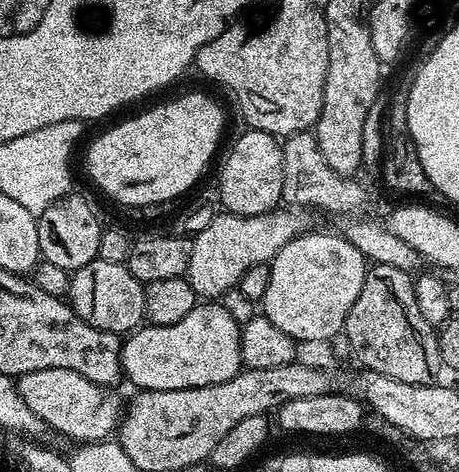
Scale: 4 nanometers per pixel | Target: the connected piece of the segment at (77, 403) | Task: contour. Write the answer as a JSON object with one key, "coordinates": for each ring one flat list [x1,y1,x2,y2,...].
{"coordinates":[[44,368,28,372,17,379,18,394,44,420,51,431,63,434,66,438,76,438,76,442,107,441,117,431,124,417,124,402,114,395,109,386,97,386,92,380,72,372,68,368]]}

